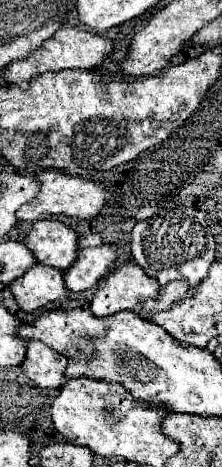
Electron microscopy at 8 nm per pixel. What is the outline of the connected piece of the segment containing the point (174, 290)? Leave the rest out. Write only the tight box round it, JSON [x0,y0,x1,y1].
[140,280,188,320]

